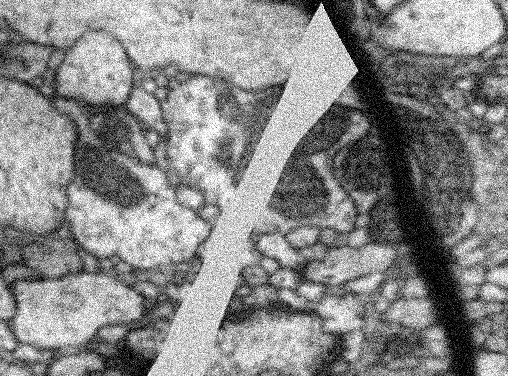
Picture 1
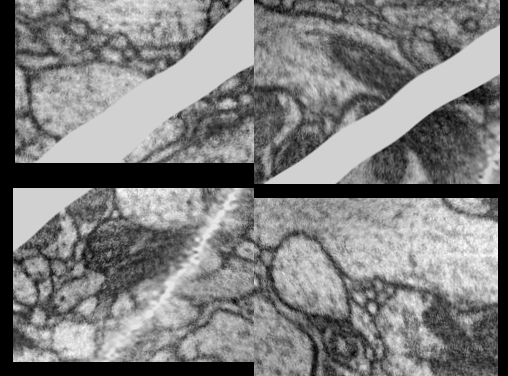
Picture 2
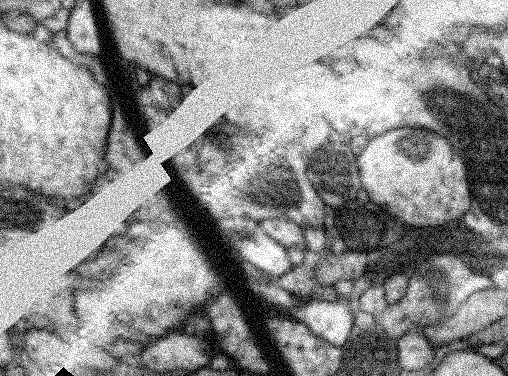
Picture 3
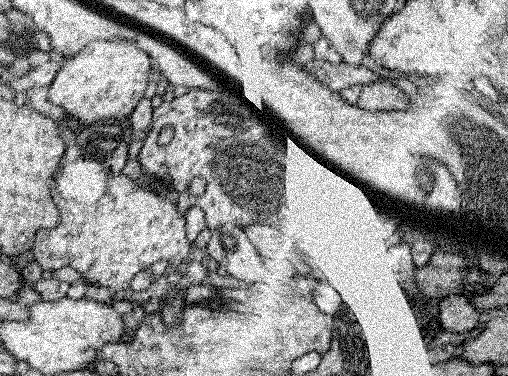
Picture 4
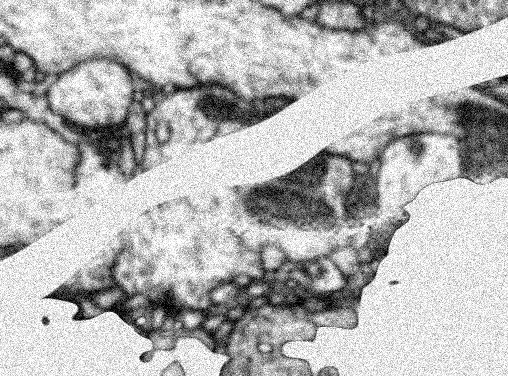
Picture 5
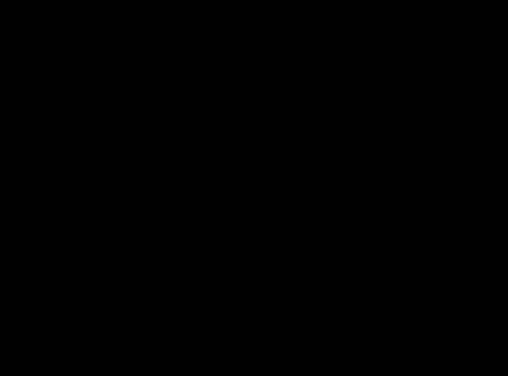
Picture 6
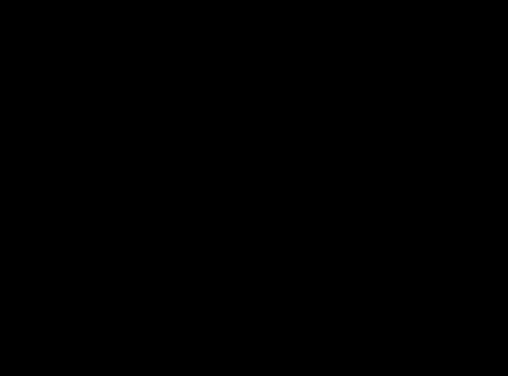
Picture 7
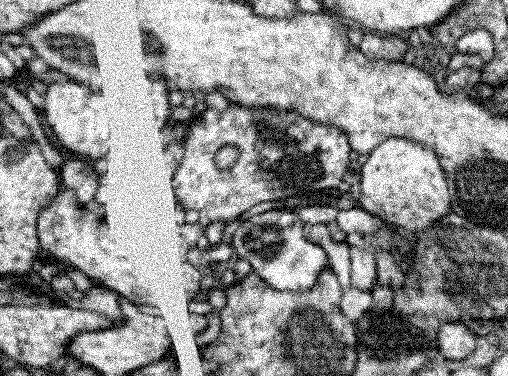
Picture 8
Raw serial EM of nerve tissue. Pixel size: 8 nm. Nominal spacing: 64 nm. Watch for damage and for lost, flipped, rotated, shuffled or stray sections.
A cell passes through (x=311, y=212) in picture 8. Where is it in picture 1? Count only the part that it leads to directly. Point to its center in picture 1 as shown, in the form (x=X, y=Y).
(x=304, y=237)

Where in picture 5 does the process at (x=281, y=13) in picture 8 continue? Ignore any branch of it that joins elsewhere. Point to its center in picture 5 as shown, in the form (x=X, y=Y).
(x=290, y=4)

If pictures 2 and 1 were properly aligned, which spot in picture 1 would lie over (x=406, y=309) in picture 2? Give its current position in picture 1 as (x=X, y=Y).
(x=195, y=97)

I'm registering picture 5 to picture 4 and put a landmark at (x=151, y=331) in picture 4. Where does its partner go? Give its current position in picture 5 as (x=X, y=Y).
(x=236, y=337)

